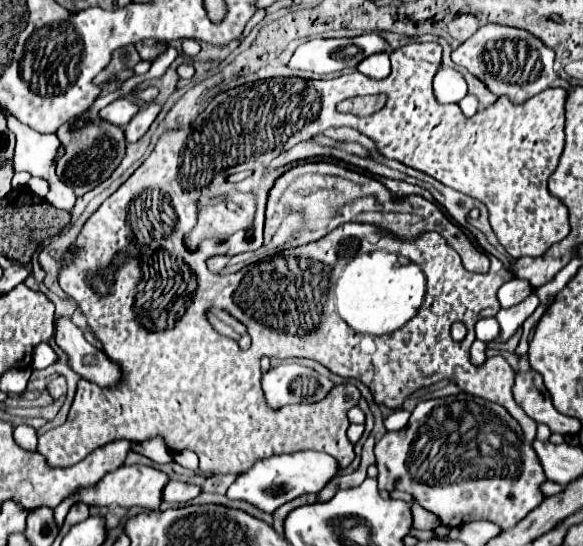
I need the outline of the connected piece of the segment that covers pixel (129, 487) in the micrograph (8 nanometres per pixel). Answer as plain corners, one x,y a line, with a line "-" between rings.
123,465
111,473
105,475
103,481
99,481
93,489
81,489
81,493
77,493
77,497
69,497
69,501
63,501
61,505
57,505
57,509
53,509
53,519
59,525
59,529
63,527
65,515
69,511
71,505
75,503
87,503
87,505
119,505
119,507
133,507
139,505
143,509
159,509
161,501
163,501
163,489
167,485
169,477
167,473
155,469
155,467
147,467
147,465

